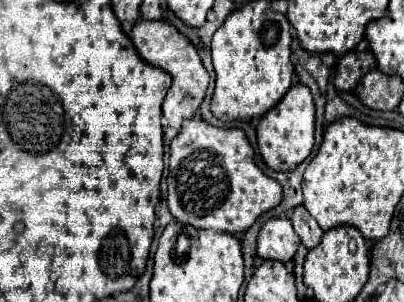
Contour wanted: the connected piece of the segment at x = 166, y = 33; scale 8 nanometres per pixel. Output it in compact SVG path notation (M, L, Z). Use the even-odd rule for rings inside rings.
M146 19L136 21L136 25L132 29L132 43L134 43L138 55L146 63L150 63L150 65L154 65L158 69L164 69L172 77L172 87L170 87L170 91L168 91L168 95L164 99L162 111L164 111L166 125L180 133L182 121L196 117L198 107L200 107L200 103L202 103L202 99L206 95L208 81L210 81L210 75L204 69L196 47L192 47L192 43L188 43L188 39L174 25L170 25L168 21L146 23Z

